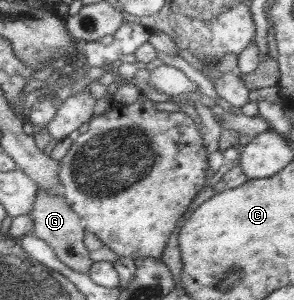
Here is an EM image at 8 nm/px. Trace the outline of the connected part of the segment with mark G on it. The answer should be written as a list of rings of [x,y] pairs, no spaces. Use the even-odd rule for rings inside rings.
[[[37,186],[36,198],[32,204],[30,213],[33,219],[33,229],[30,234],[48,243],[54,250],[56,257],[74,272],[87,274],[93,260],[89,257],[88,249],[84,244],[85,222],[83,219],[66,203],[63,195],[41,190]]]

